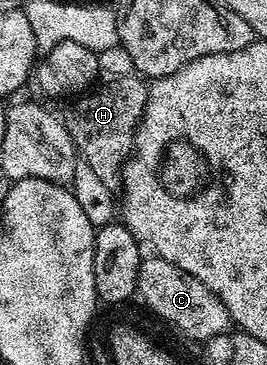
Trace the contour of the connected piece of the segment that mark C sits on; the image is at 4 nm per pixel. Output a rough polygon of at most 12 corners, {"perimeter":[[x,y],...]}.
{"perimeter":[[143,258],[137,294],[190,339],[231,330],[228,309],[204,281]]}

